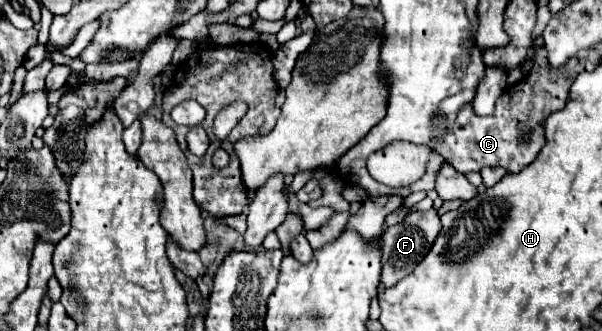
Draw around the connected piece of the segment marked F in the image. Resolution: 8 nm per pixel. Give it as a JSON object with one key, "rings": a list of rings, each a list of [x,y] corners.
{"rings":[[[434,207],[430,211],[412,211],[404,217],[402,223],[388,227],[382,235],[382,287],[392,287],[402,277],[410,275],[414,267],[430,253],[430,245],[434,245],[440,229],[442,223]]]}

